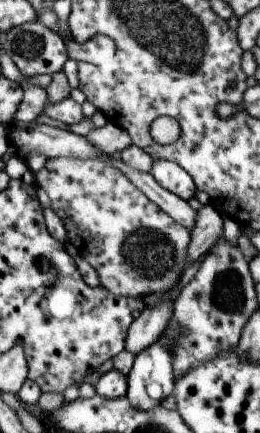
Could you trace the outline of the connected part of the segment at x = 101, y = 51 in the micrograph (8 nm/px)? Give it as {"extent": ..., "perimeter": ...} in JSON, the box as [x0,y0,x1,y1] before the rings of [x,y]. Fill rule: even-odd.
{"extent":[64,35,114,65],"perimeter":[[[94,35],[94,39],[88,39],[86,43],[78,43],[72,39],[68,45],[64,41],[68,57],[77,62],[94,63],[100,65],[104,59],[110,59],[114,55],[114,40],[108,39],[108,35]]]}

